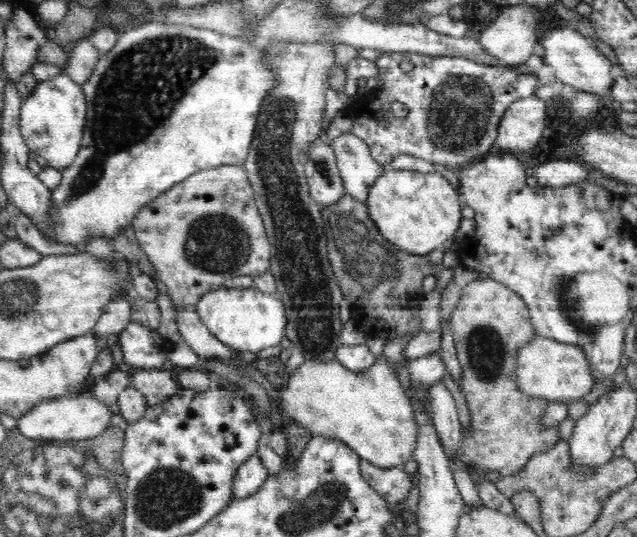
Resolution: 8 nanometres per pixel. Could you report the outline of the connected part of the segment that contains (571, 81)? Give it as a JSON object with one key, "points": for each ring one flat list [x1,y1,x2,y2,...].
{"points":[[572,25,546,30,540,39,541,48,538,52,543,56,544,64,555,71,558,81,566,86,572,86,575,90,595,94,601,101,604,98,611,99,610,91,614,85,614,64,611,60,599,52,592,40,576,32]]}

